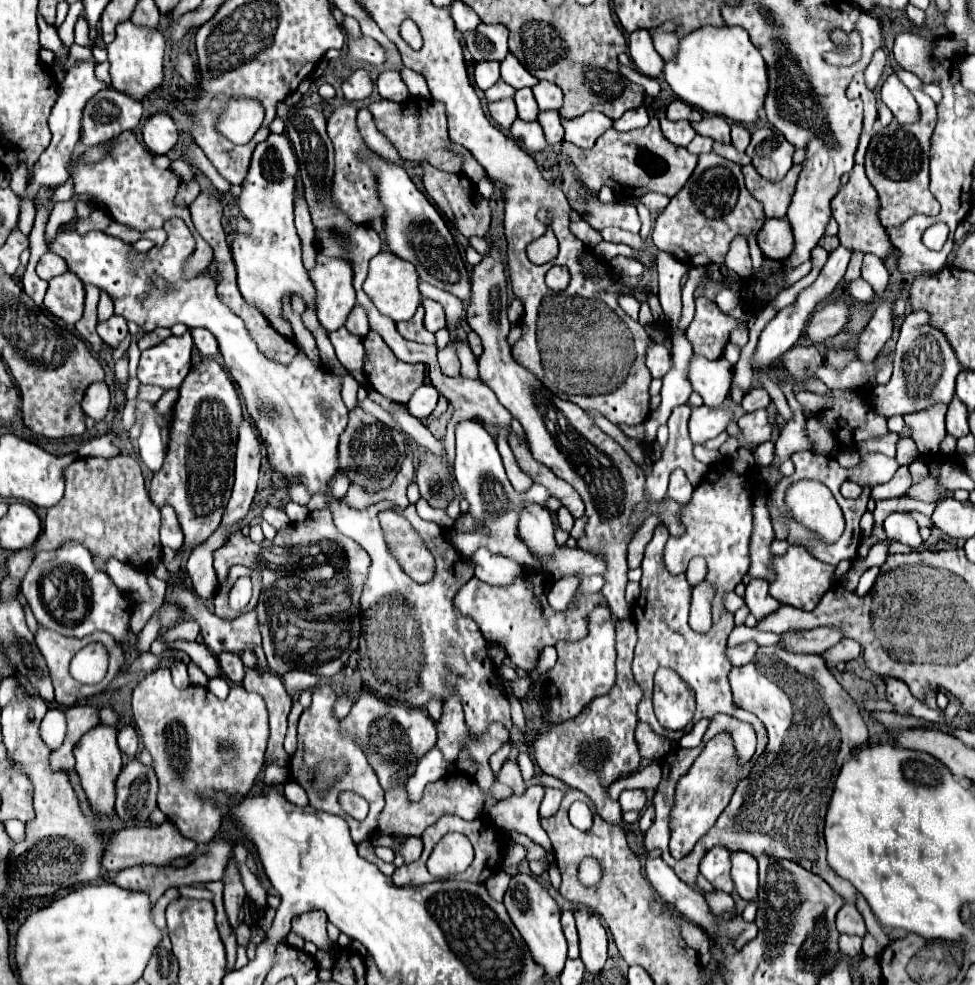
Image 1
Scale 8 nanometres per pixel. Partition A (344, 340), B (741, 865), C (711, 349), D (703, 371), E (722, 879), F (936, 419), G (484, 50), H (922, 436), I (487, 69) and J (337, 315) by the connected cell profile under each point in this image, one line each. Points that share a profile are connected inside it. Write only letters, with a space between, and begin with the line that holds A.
A
B
C
D
E
F H
G
I
J

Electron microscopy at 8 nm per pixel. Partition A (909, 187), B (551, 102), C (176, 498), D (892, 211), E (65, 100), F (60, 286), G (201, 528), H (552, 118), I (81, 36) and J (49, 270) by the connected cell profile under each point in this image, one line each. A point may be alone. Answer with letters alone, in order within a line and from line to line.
A D
B
C G
E
F
H
I
J

